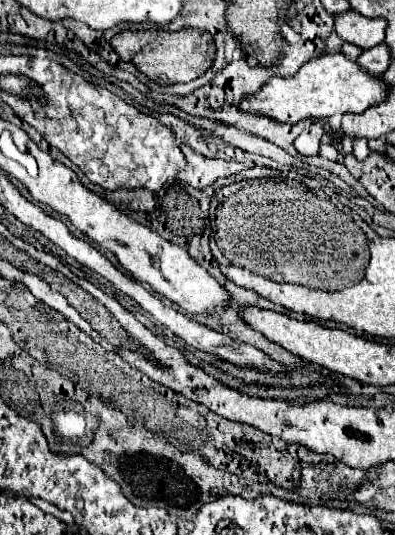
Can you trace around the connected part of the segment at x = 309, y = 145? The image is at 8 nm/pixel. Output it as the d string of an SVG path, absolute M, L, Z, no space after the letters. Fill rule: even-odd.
M313 122L295 138L293 146L303 156L317 156L319 154L319 142L321 142L323 134L325 134L325 130L323 130L321 122Z

